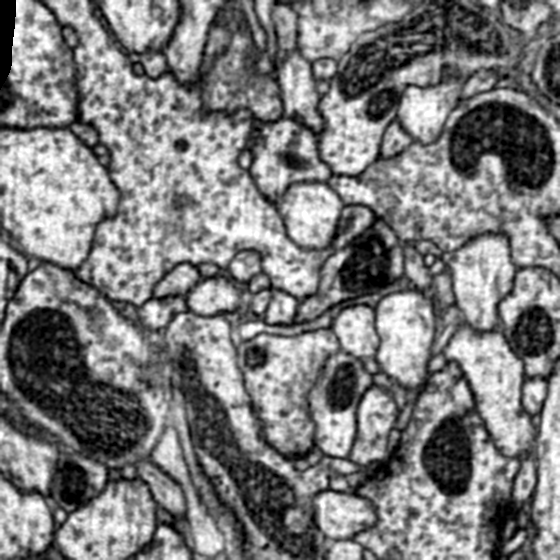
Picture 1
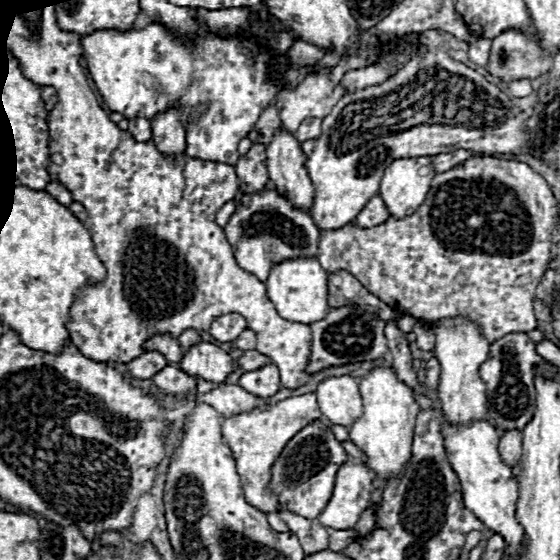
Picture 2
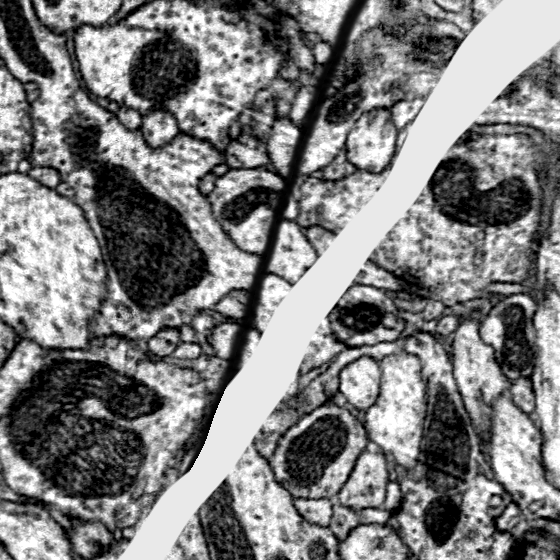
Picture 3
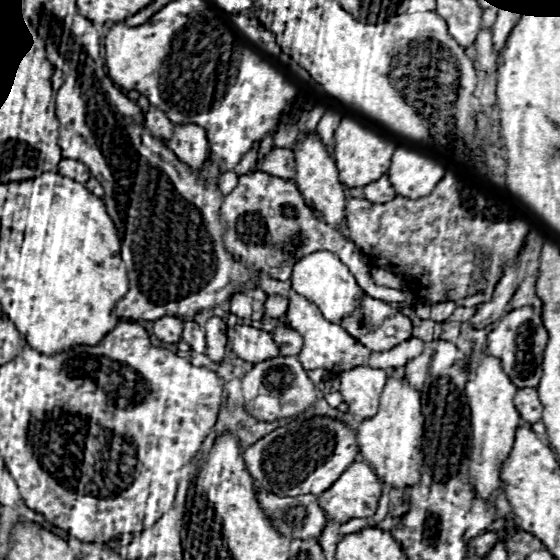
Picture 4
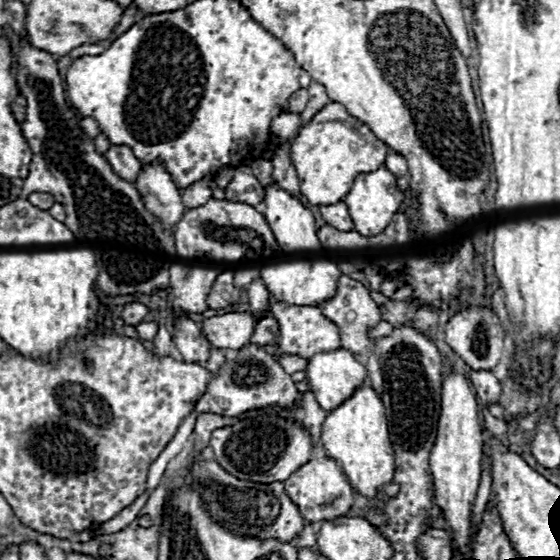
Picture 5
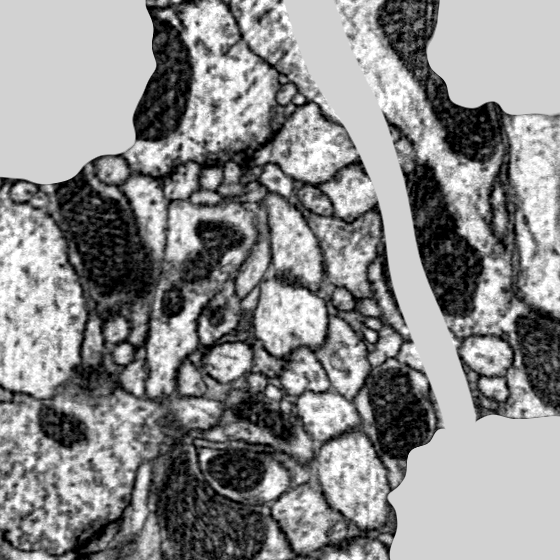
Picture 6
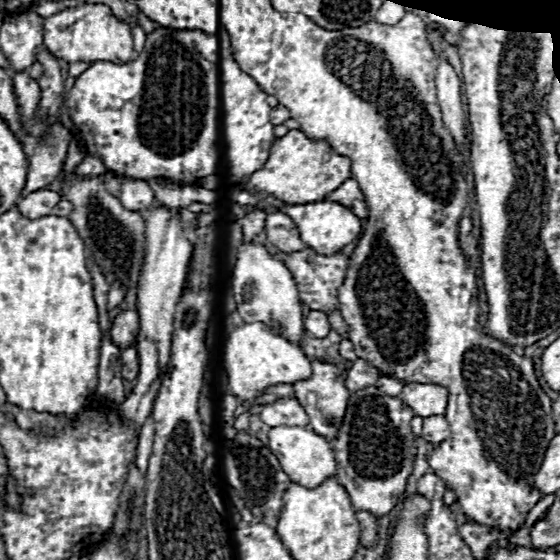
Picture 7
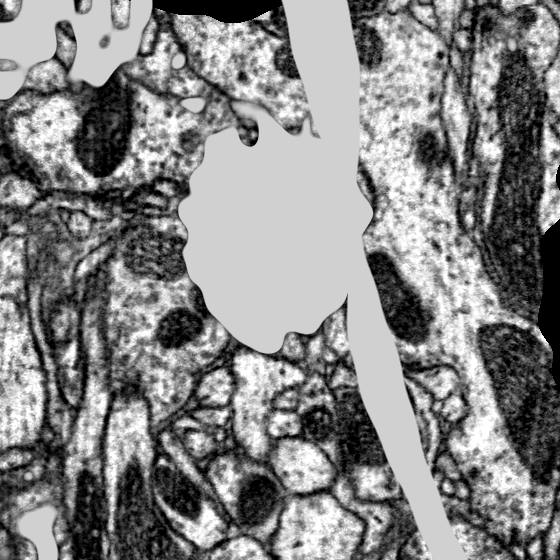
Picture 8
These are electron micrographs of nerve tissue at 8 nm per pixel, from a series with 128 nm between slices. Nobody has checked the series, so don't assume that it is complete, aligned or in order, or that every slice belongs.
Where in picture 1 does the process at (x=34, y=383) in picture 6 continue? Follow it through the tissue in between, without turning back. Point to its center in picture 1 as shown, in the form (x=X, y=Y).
(x=49, y=192)

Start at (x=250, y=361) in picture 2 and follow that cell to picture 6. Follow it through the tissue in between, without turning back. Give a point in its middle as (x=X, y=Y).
(x=264, y=363)

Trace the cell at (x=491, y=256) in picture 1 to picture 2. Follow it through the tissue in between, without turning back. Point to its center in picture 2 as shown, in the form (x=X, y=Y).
(x=460, y=348)

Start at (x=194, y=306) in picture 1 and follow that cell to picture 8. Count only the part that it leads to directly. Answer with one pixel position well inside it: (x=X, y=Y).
(x=216, y=388)

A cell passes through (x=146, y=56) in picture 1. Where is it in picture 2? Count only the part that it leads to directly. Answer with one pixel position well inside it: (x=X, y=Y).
(x=141, y=131)

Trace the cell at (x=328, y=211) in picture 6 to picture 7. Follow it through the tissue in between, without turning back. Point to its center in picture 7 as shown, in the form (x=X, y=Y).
(x=283, y=233)

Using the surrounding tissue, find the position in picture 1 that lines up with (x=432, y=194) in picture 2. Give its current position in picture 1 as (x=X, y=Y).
(x=450, y=132)

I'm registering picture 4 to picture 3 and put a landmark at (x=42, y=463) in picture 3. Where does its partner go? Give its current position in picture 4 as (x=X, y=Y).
(x=42, y=461)

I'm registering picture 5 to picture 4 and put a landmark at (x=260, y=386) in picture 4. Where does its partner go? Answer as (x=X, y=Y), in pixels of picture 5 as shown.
(x=227, y=368)

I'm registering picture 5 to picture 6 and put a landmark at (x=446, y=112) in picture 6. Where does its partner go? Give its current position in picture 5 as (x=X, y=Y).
(x=433, y=133)

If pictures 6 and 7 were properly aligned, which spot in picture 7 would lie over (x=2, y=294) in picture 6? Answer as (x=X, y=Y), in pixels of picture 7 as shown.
(x=14, y=299)

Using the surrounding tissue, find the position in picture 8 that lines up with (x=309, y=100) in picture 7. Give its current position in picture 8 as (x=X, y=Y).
(x=272, y=103)

